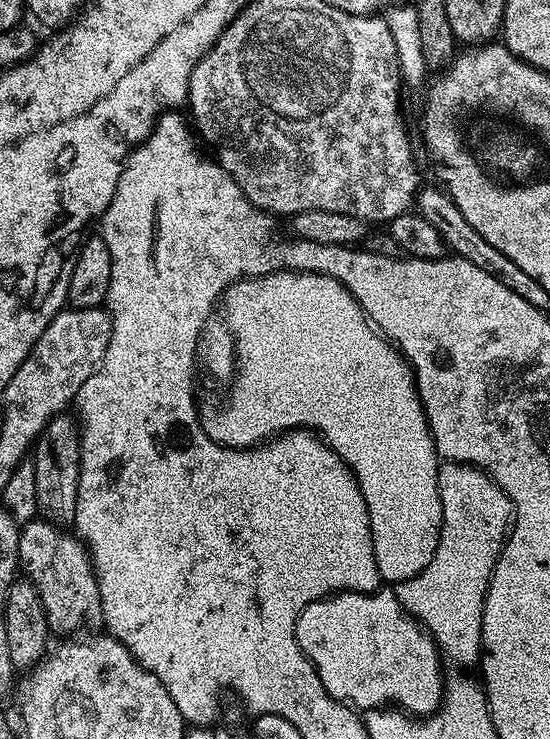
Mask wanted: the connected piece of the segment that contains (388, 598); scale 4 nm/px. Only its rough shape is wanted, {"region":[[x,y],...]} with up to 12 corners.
{"region":[[391,587],[308,603],[295,640],[334,700],[440,707],[439,648]]}

